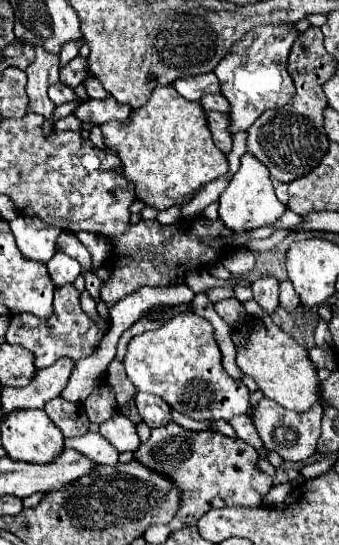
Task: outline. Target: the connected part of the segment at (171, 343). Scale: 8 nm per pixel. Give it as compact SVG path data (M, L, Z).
M180 312L158 330L134 336L124 366L130 382L140 392L160 396L174 410L194 420L232 420L250 410L250 392L246 384L226 374L220 358L212 324L192 312Z

